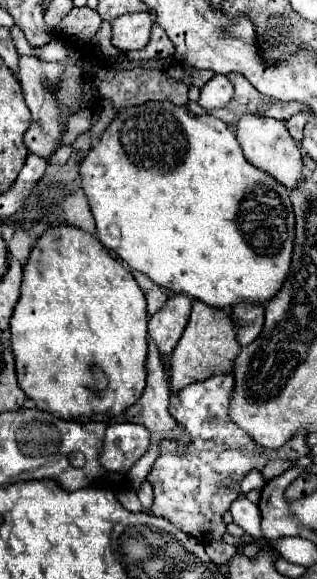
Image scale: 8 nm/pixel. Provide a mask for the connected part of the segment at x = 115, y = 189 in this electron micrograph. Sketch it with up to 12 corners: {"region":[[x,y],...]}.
{"region":[[119,112],[81,162],[97,238],[217,308],[267,302],[289,190],[211,114]]}

